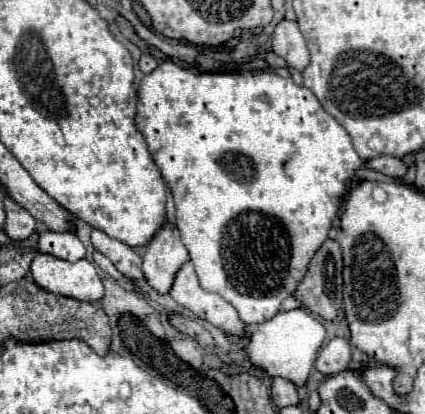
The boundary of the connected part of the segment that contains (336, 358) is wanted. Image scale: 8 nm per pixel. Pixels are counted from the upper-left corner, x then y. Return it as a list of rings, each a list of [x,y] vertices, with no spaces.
[[[341,337],[331,339],[321,349],[321,353],[315,361],[315,367],[323,375],[337,375],[337,373],[349,369],[349,365],[351,365],[351,345]]]

